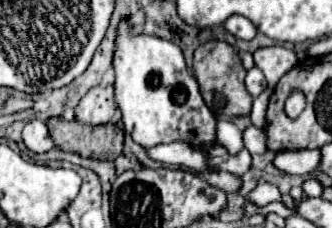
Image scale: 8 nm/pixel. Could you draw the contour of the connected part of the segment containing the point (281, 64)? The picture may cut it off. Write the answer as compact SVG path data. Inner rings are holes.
M279 45L257 49L253 53L253 59L255 59L255 65L265 73L267 83L269 83L269 89L273 89L277 85L277 81L289 69L293 69L297 65L295 51L293 49L287 49L287 47L279 47Z

